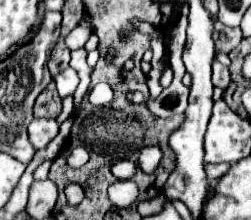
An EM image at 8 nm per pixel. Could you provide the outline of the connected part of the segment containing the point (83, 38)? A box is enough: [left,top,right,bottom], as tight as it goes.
[65,26,91,50]

